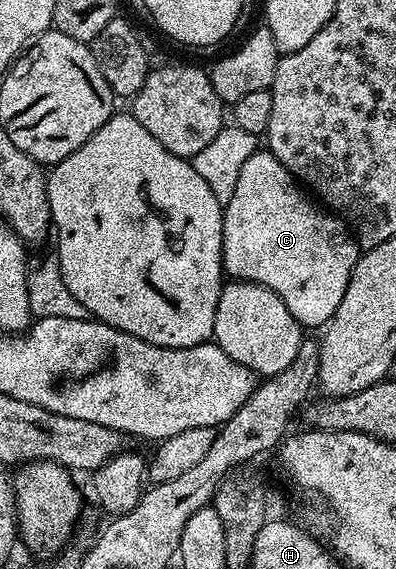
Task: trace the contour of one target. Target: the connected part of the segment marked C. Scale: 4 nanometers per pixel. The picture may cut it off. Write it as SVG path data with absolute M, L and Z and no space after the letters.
M256 148L253 156L249 156L249 160L245 160L244 166L241 167L241 176L237 176L237 188L233 188L233 196L223 207L223 269L232 279L261 284L265 288L277 292L277 296L281 296L285 308L289 308L289 312L298 320L300 327L323 328L337 311L337 306L349 285L351 273L359 260L361 251L347 223L338 214L328 212L322 205L316 204L314 201L311 203L310 200L312 201L305 193L304 187L287 171L285 164L281 164L281 160L277 160L277 156L273 156L266 148Z

